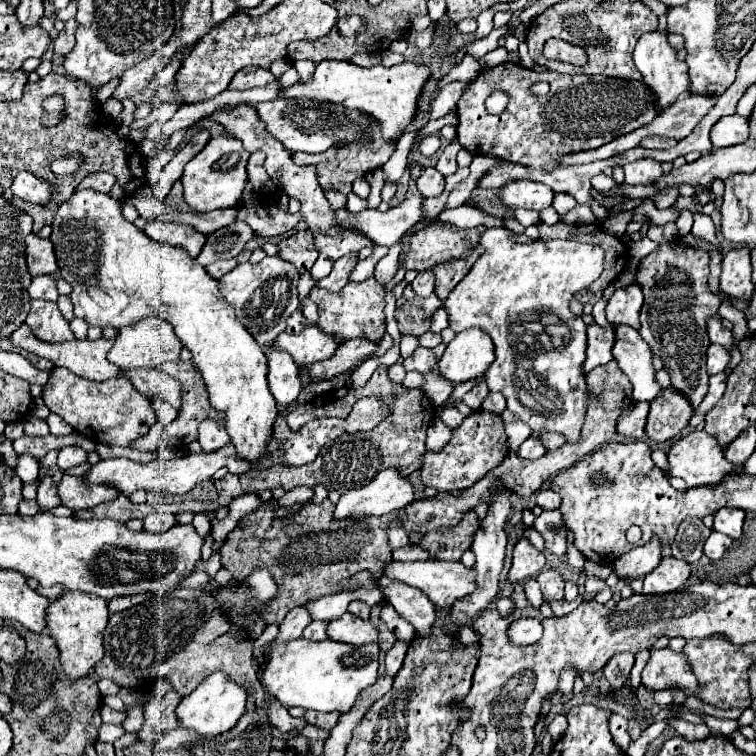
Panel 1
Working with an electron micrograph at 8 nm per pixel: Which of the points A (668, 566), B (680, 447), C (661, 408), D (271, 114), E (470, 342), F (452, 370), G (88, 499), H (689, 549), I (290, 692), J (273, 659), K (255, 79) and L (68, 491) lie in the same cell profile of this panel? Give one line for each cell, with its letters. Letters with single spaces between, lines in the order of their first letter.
A
B
C
D
E F
G L
H
I J
K

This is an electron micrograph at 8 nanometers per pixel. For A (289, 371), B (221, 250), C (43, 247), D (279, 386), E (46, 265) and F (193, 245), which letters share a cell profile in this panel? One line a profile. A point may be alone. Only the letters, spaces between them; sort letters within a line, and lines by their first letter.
A D
B
C E
F

